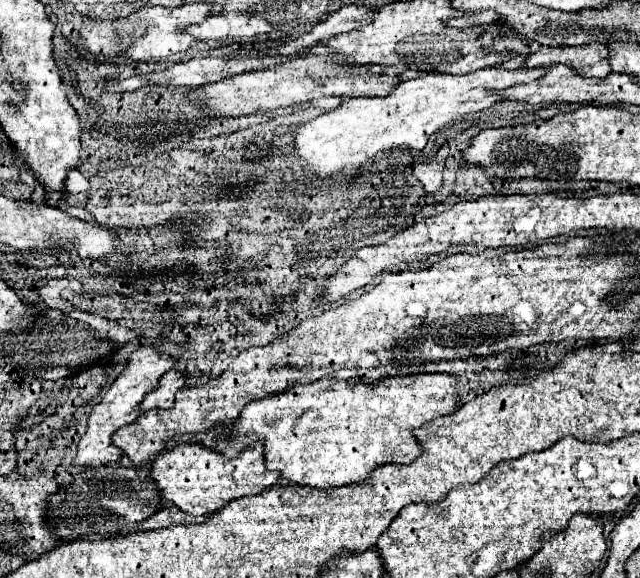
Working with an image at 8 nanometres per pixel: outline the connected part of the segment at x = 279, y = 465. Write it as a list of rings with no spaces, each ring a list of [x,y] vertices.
[[[413,373],[381,379],[377,383],[319,379],[247,403],[229,433],[213,429],[197,437],[175,437],[169,445],[177,441],[197,441],[227,457],[235,457],[235,453],[243,451],[253,441],[263,439],[267,469],[279,471],[297,485],[341,487],[363,481],[369,471],[379,465],[415,461],[421,455],[421,443],[415,439],[413,431],[435,417],[455,413],[459,409],[457,401],[455,375],[449,373]]]

